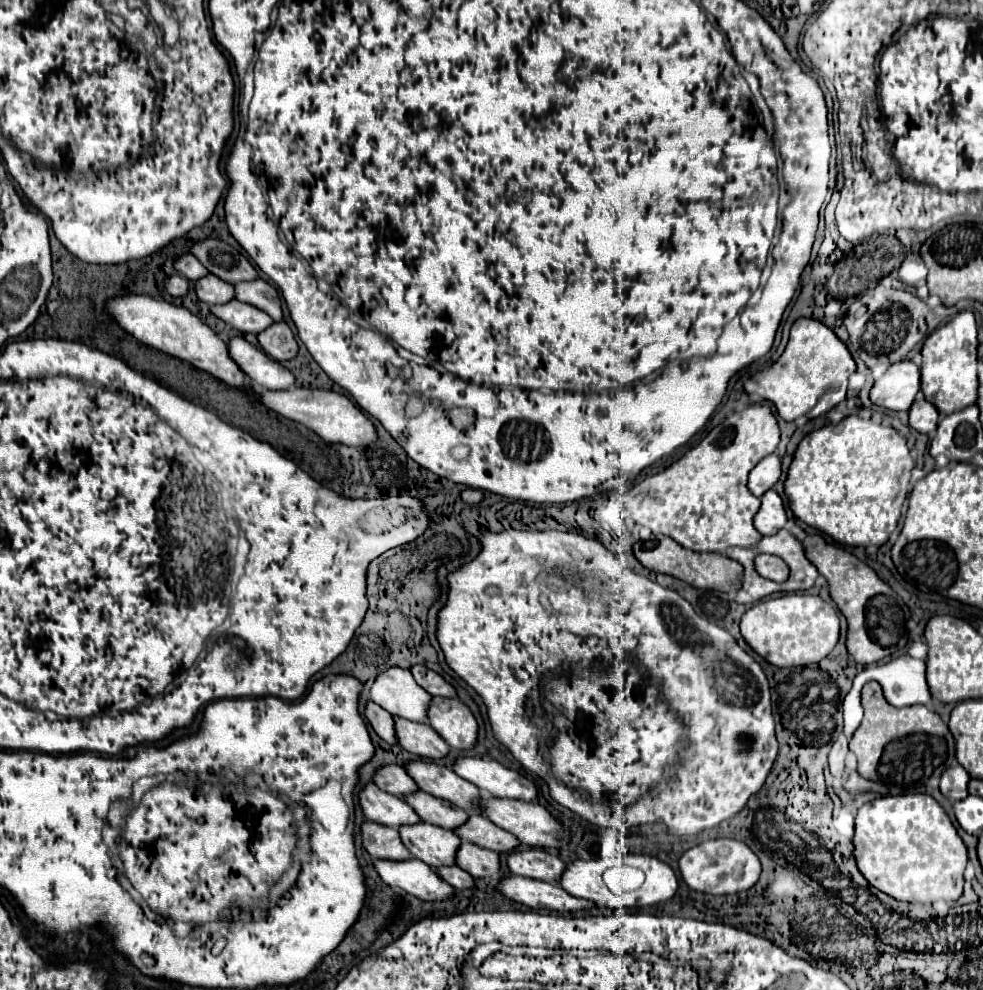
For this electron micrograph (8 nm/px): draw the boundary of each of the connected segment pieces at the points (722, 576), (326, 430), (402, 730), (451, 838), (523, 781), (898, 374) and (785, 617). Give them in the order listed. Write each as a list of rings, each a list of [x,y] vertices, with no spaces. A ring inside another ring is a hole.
[[[653,535],[649,541],[637,541],[635,547],[635,557],[641,561],[643,567],[665,573],[671,577],[677,577],[697,589],[717,589],[717,591],[737,591],[741,587],[741,577],[743,577],[743,567],[741,563],[717,555],[717,553],[693,553],[683,549],[677,541],[665,537],[665,535]]]
[[[293,387],[287,391],[261,391],[261,401],[279,415],[303,423],[307,429],[329,443],[345,443],[347,447],[369,447],[369,443],[377,439],[377,427],[371,423],[371,419],[365,417],[365,413],[355,403],[351,403],[349,397],[331,389]]]
[[[395,717],[395,729],[397,729],[399,745],[405,747],[415,757],[439,761],[449,755],[447,743],[429,723],[413,723],[413,721]]]
[[[417,823],[411,827],[409,825],[399,827],[399,835],[409,853],[415,859],[425,861],[433,869],[457,865],[455,859],[461,839],[457,839],[453,831],[433,827],[429,823]]]
[[[465,757],[453,765],[453,771],[491,797],[537,801],[537,785],[531,779],[493,759]]]
[[[913,361],[893,363],[885,375],[875,381],[871,401],[891,411],[907,411],[919,391],[919,367]]]
[[[793,593],[761,601],[745,611],[741,635],[765,661],[779,668],[810,667],[827,657],[839,641],[837,609],[819,595]]]

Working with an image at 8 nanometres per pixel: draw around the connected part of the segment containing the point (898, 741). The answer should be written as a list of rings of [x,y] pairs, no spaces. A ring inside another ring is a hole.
[[[871,681],[861,693],[865,719],[849,741],[849,749],[857,755],[857,771],[861,777],[883,783],[893,795],[899,793],[927,793],[935,797],[949,815],[953,815],[953,803],[939,791],[941,773],[955,765],[955,739],[943,719],[925,705],[913,705],[895,709],[883,697],[881,687]]]

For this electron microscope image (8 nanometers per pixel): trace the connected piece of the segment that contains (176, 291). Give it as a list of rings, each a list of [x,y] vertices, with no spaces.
[[[173,275],[165,281],[165,287],[167,287],[167,293],[173,297],[185,297],[187,295],[187,279],[185,277]]]

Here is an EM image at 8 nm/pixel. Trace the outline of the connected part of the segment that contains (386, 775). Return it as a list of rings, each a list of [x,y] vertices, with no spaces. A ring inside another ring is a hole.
[[[385,765],[381,767],[375,777],[373,777],[375,785],[391,795],[397,795],[397,797],[407,797],[415,791],[419,791],[417,783],[411,779],[411,775],[399,767],[399,765]]]

